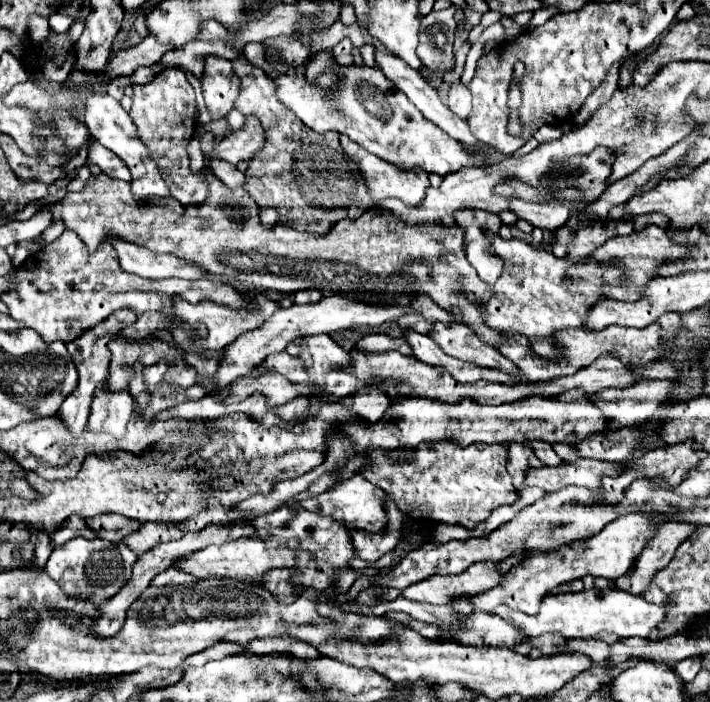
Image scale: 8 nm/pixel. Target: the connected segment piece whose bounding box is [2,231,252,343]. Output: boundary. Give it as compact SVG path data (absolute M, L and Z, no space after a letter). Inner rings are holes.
M64 231L56 241L46 245L40 253L30 255L16 273L16 281L2 301L8 305L10 317L24 327L34 329L46 343L74 341L82 331L104 321L118 309L132 309L134 313L160 311L170 307L172 295L180 295L190 303L212 299L230 307L252 307L238 289L210 279L182 281L182 279L142 279L138 275L122 273L118 257L112 247L100 247L96 253L88 253L84 243L74 231Z

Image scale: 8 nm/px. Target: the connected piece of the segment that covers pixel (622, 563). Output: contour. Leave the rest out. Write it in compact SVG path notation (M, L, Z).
M642 511L628 513L628 515L622 515L616 521L608 523L598 535L588 539L586 545L580 543L580 545L572 545L572 547L562 547L554 555L524 557L522 563L514 565L508 571L508 575L504 577L504 581L500 585L472 596L471 604L475 611L482 610L490 613L498 605L504 604L512 609L520 609L528 615L534 615L534 613L538 613L542 597L546 597L550 593L550 589L554 589L566 581L580 579L586 573L598 573L598 577L606 577L606 579L616 579L616 577L624 575L632 567L632 563L638 559L642 547L646 547L646 543L650 543L650 539L658 533L658 527L664 521L670 521L670 517L664 513L642 513Z

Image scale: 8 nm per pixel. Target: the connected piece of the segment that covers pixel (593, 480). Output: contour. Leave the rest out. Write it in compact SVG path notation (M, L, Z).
M578 459L576 463L564 463L560 467L530 469L526 475L526 485L536 485L546 493L554 493L562 487L590 487L598 489L602 477L606 475L606 463L598 459Z

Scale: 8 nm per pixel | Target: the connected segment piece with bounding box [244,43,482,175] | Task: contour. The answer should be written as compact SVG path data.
M248 43L244 57L252 63L262 67L278 85L278 99L296 113L296 117L316 133L336 131L348 135L352 141L362 145L366 151L390 161L402 169L424 169L426 173L448 175L464 165L480 165L480 161L472 161L472 155L464 151L464 147L436 127L432 121L424 119L422 113L408 101L408 97L396 89L392 81L384 77L378 67L342 67L342 81L338 89L332 93L322 91L306 83L304 79L304 65L288 67L284 63L270 65L264 59L264 45L262 43Z

